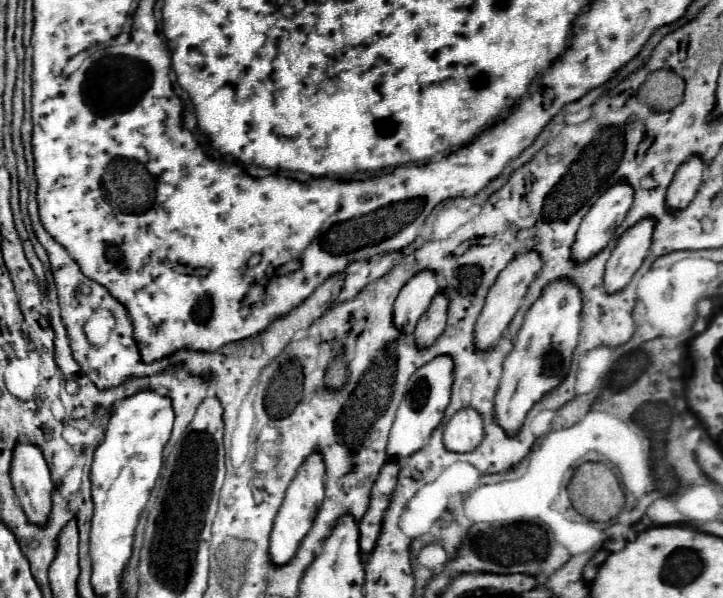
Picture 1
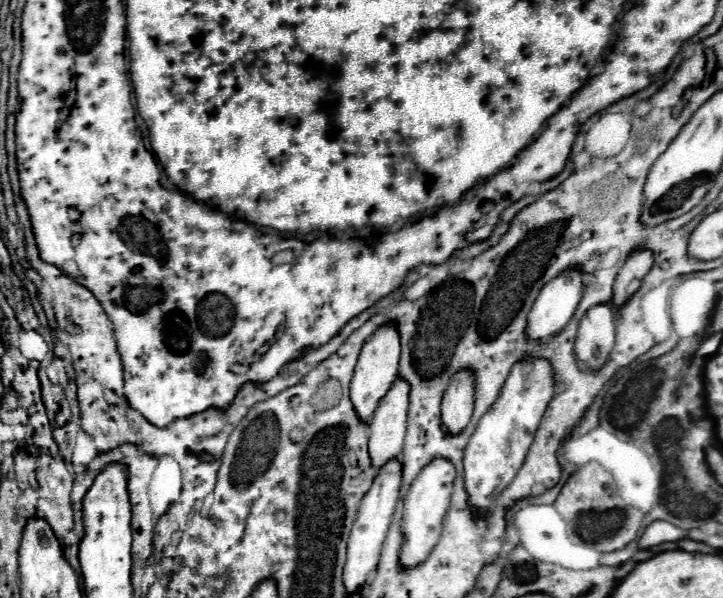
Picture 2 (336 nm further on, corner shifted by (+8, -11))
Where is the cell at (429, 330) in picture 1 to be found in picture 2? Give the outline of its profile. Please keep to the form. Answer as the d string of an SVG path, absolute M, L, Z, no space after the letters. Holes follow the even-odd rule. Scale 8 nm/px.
M396 377L388 395L380 399L376 415L370 419L370 457L376 467L382 467L388 459L398 457L404 445L406 415L408 415L408 381Z

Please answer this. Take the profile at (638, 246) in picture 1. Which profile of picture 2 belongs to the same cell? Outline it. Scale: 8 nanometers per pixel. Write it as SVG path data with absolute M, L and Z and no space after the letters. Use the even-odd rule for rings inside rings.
M610 301L598 303L586 311L576 337L576 357L590 369L600 369L614 347L616 309Z

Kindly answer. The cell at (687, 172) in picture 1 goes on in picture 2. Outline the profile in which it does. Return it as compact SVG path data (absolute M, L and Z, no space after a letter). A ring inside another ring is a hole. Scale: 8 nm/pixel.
M636 249L628 255L622 269L618 271L618 277L614 281L614 297L612 303L618 307L622 305L638 287L642 277L652 269L652 251Z

